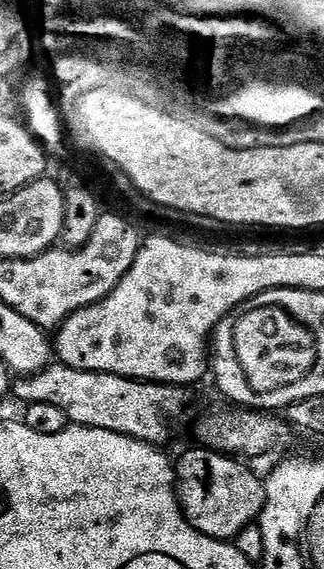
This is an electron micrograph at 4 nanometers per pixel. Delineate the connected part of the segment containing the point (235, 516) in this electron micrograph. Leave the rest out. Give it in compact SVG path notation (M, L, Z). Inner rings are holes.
M195 448L186 450L174 461L180 509L184 518L202 535L213 537L215 541L231 542L259 518L264 508L264 481L256 478L244 466L247 464L237 458L215 453L213 449Z

